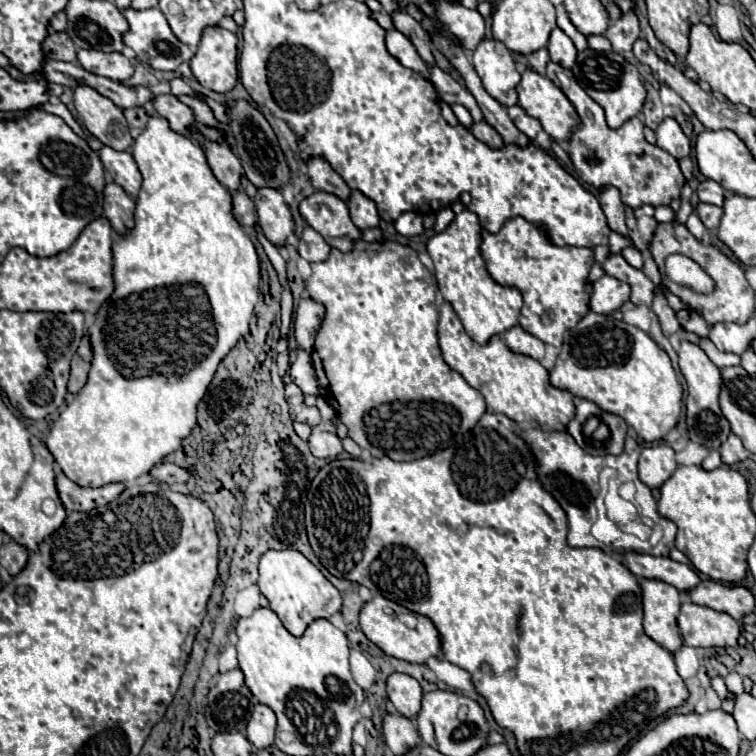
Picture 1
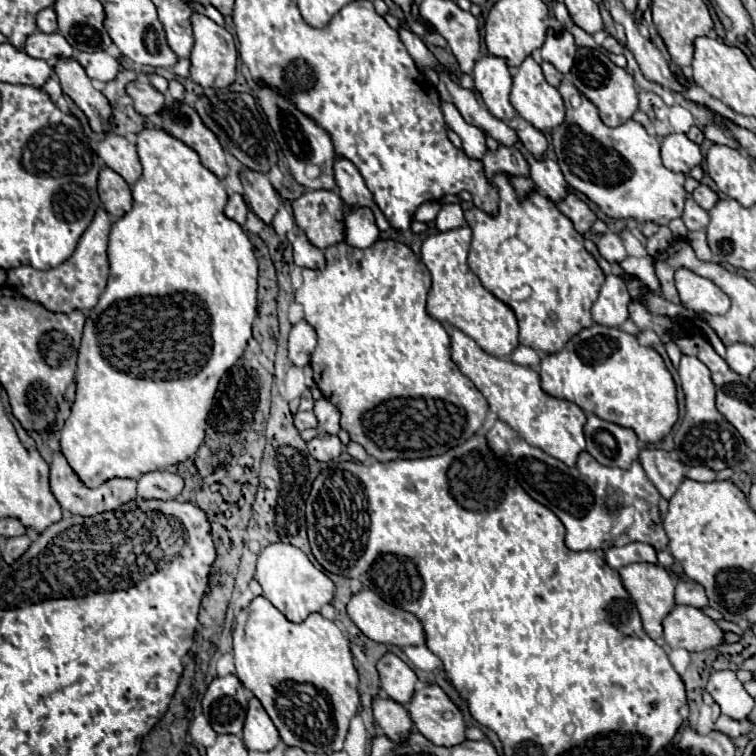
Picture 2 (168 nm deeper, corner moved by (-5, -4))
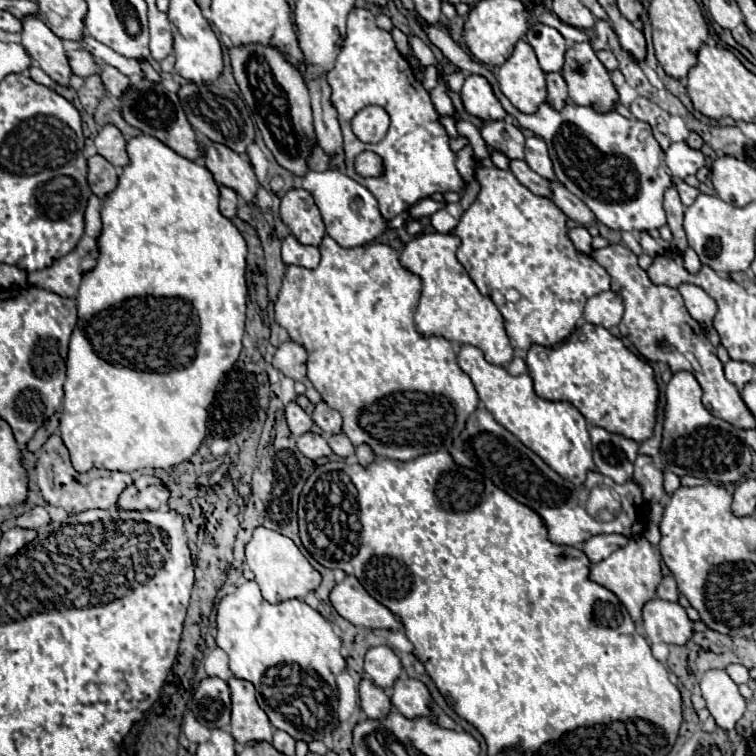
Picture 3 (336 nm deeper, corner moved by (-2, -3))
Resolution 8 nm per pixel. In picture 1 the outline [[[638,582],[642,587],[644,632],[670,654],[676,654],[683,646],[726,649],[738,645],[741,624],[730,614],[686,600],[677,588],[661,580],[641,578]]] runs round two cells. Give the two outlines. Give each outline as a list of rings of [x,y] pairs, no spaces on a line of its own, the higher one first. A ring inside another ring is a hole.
[[[638,580],[642,587],[643,628],[648,637],[674,655],[684,646],[678,626],[680,608],[685,600],[677,588],[661,580]]]
[[[684,600],[678,616],[684,646],[726,649],[736,647],[741,624],[730,614]]]

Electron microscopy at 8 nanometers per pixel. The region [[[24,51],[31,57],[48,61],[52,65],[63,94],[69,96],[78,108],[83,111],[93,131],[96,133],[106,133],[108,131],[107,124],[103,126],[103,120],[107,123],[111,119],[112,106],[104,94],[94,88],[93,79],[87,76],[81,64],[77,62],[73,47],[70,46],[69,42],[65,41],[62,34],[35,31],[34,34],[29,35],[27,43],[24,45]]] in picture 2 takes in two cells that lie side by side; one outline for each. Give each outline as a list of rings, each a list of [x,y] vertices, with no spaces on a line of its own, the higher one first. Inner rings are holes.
[[[39,31],[29,35],[24,51],[31,57],[48,61],[50,64],[54,63],[56,58],[75,56],[73,47],[65,41],[62,34]]]
[[[60,57],[51,64],[63,94],[83,111],[89,120],[90,128],[96,133],[106,133],[108,126],[103,126],[103,120],[109,122],[112,116],[112,106],[101,91],[96,90],[92,78],[87,76],[76,57]]]

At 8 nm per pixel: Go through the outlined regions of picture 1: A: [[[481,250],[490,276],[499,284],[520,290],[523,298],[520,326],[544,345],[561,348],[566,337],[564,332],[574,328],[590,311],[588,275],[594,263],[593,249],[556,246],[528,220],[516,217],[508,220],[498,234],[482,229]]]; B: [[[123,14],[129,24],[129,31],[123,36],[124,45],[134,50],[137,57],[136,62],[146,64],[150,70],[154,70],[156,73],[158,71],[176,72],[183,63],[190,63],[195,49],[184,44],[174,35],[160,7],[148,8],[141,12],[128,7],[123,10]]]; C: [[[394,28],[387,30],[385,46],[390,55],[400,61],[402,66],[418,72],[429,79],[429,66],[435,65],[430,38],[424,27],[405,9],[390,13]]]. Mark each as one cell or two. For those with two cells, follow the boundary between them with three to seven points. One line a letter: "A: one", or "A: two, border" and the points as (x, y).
A: one
B: one
C: two, border (393, 28), (401, 31), (413, 43), (417, 53), (429, 65)

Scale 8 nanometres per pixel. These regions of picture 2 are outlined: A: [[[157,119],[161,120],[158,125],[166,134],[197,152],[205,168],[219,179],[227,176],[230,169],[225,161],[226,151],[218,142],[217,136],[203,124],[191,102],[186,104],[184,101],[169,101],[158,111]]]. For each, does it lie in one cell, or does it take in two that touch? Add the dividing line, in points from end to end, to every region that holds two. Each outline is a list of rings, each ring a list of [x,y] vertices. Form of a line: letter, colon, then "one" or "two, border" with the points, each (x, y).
A: one

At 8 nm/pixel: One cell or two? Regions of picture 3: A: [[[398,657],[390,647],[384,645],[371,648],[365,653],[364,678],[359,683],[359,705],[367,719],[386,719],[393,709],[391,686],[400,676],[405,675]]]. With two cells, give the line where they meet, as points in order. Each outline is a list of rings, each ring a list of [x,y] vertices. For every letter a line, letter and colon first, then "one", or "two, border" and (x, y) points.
A: two, border (364, 677), (366, 676), (378, 686), (389, 691)

